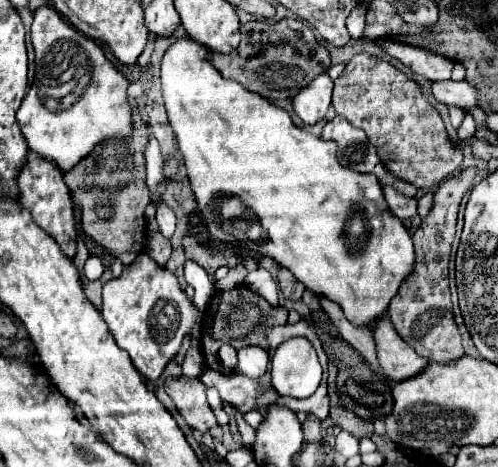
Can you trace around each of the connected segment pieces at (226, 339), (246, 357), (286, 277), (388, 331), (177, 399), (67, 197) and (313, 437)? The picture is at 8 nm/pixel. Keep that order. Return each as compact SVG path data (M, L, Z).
M237 287L233 291L219 291L213 295L207 313L205 313L205 321L203 321L203 337L201 337L201 349L205 353L205 363L209 369L219 367L217 365L217 349L225 343L231 343L235 339L247 337L255 327L259 325L281 325L287 323L287 309L285 307L273 307L269 305L261 295L251 293L245 287Z
M243 347L237 351L237 365L233 367L233 373L245 375L247 379L259 381L269 363L269 353L261 347Z
M279 265L277 279L279 279L279 287L281 287L281 291L283 291L283 295L285 295L287 299L293 299L293 301L295 301L295 299L301 299L303 291L305 291L305 285L303 285L301 281L297 281L297 279L293 277L293 273L289 273L289 269L285 269L285 267Z
M387 315L377 319L371 327L375 349L377 349L377 361L385 375L393 381L401 381L413 373L419 371L419 367L427 365L427 359L421 359L393 329Z
M167 377L165 391L173 399L177 411L185 417L187 425L199 431L209 431L217 427L215 413L205 399L205 387L201 379Z
M35 157L29 159L27 165L21 169L19 177L17 177L17 187L19 187L19 197L17 203L27 209L33 217L33 221L47 231L47 235L51 235L57 245L61 247L61 251L65 253L65 257L73 259L75 255L75 243L77 243L77 229L75 229L75 217L73 217L73 201L71 201L71 191L63 181L63 171L47 159Z
M307 415L307 419L303 421L303 433L305 433L305 443L319 441L321 439L321 419L317 419L315 415Z

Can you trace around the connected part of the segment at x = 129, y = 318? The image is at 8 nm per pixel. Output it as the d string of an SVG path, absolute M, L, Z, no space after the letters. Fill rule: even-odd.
M139 261L125 265L121 277L103 285L101 315L117 345L129 353L137 371L147 379L157 379L163 373L167 363L181 349L185 335L203 321L203 311L185 295L169 269L157 265L153 265L153 269L141 269Z

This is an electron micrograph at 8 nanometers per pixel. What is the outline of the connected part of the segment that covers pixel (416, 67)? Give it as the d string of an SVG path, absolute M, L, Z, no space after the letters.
M385 41L381 45L381 49L391 53L391 57L399 59L411 71L421 73L429 81L443 81L443 79L451 77L453 61L449 61L449 59L445 59L441 55L435 55L435 53L431 53L427 49L411 47L411 45L405 45L405 43L393 43L393 41Z

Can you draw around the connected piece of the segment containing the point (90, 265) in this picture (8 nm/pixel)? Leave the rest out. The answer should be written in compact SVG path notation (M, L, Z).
M91 255L91 257L87 259L87 263L85 263L85 277L87 277L89 281L93 281L93 279L99 279L101 273L103 273L103 263L101 263L101 259L95 257L95 255Z

